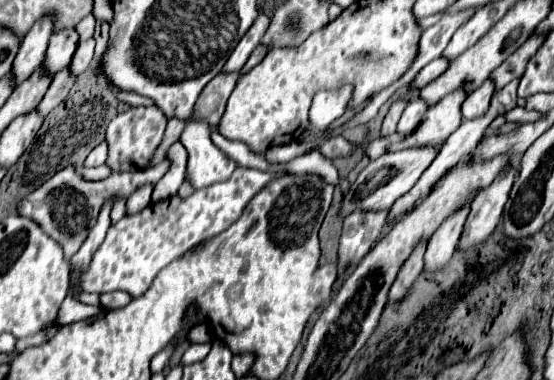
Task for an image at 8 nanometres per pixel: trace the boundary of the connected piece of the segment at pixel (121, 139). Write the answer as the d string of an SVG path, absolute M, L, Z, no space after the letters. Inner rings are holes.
M132 107L116 115L106 129L106 141L110 145L106 163L110 165L112 173L122 173L122 171L134 173L136 169L148 169L156 149L162 143L166 123L168 119L164 117L164 113L160 113L158 107Z

